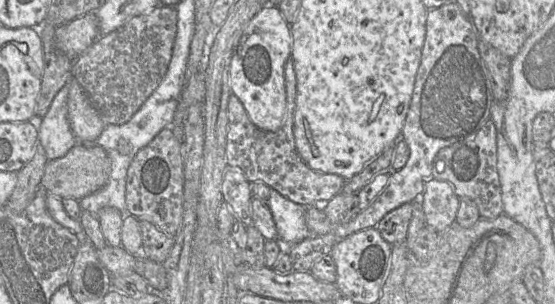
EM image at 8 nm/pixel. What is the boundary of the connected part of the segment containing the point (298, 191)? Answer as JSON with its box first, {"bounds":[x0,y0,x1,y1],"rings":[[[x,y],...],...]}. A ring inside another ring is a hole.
{"bounds":[225,56,347,206],"rings":[[[290,56],[285,64],[286,111],[283,124],[277,131],[263,131],[250,120],[243,104],[233,93],[229,97],[225,157],[227,165],[238,168],[249,182],[262,181],[289,200],[309,206],[324,205],[342,191],[347,182],[337,174],[311,169],[299,155],[294,138],[294,114],[297,97],[297,80],[294,60]]]}

